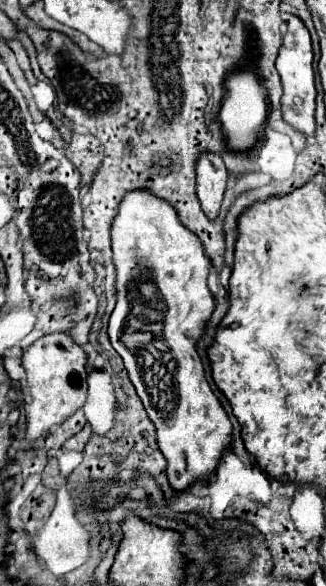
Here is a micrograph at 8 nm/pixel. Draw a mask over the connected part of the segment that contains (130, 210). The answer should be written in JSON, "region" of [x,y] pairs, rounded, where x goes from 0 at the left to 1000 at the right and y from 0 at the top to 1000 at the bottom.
{"region":[[[396,326],[383,333],[347,374],[340,408],[359,456],[359,520],[334,548],[334,578],[347,596],[371,606],[396,647],[482,732],[482,759],[512,787],[506,804],[525,834],[574,838],[604,821],[641,821],[715,756],[709,718],[647,667],[604,602],[604,582],[623,575],[635,548],[660,531],[660,510],[635,490],[647,449],[629,439],[610,404],[592,404],[592,398],[555,384],[537,357],[457,326]]]}

